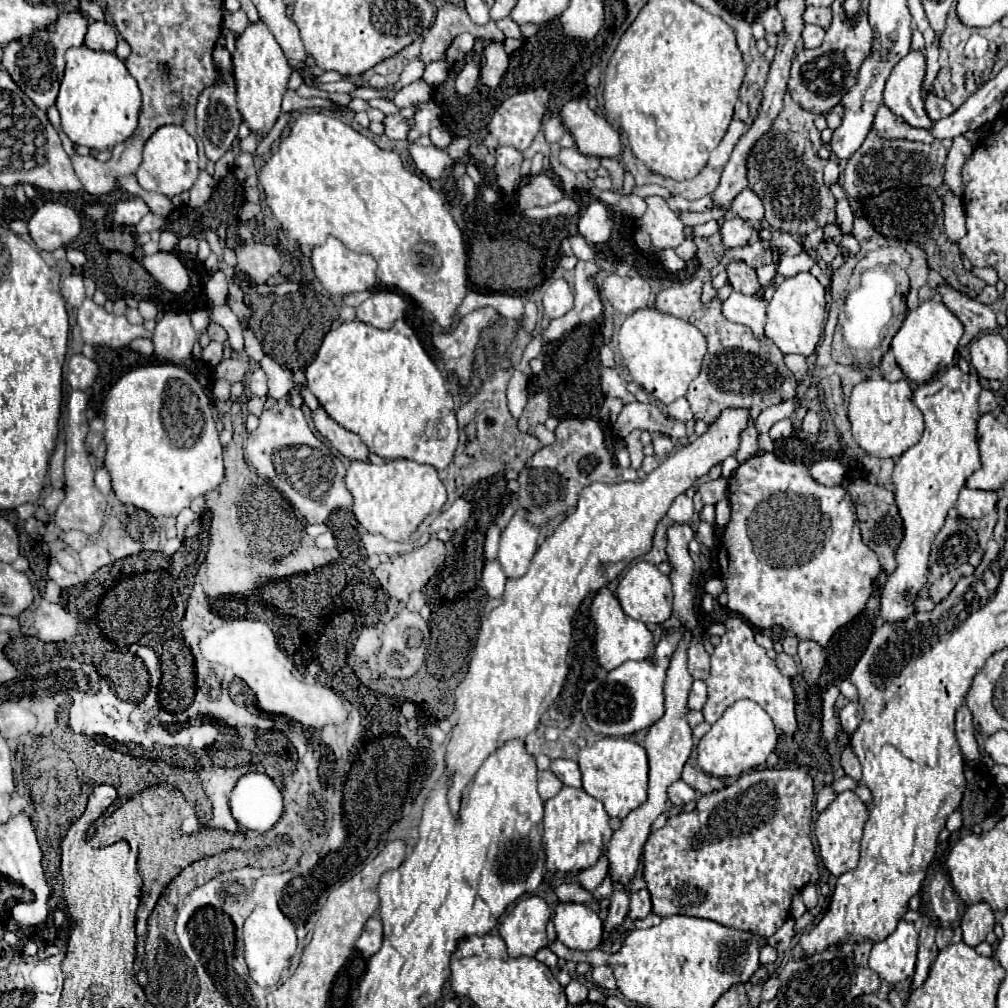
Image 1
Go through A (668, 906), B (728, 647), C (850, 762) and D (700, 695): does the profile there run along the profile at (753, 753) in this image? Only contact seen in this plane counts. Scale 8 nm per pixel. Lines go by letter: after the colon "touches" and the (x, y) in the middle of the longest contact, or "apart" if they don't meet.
A: touches (747, 770)
B: touches (758, 705)
C: apart
D: apart

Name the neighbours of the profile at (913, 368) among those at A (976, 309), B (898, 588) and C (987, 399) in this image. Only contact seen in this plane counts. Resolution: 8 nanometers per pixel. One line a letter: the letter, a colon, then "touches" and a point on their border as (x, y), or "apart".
A: touches (956, 317)
B: touches (934, 375)
C: apart

